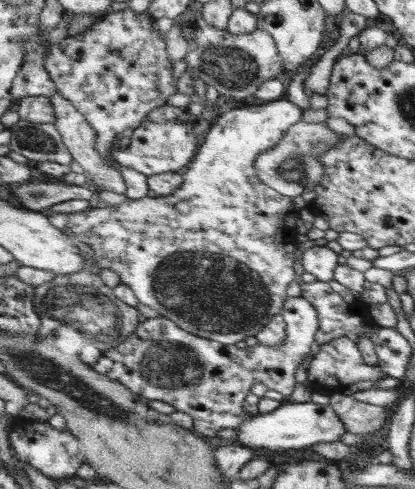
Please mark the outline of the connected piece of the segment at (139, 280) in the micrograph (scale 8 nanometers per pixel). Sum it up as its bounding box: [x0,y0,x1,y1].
[68,98,339,346]

